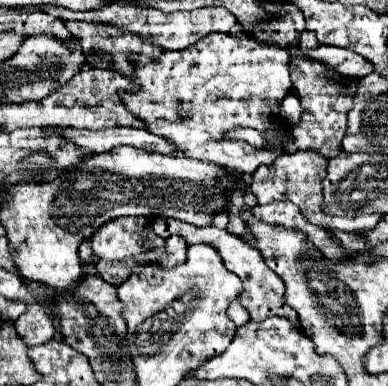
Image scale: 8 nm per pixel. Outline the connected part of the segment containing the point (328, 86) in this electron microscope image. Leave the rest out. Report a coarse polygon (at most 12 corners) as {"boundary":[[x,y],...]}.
{"boundary":[[291,56],[303,104],[287,152],[337,156],[357,80]]}

